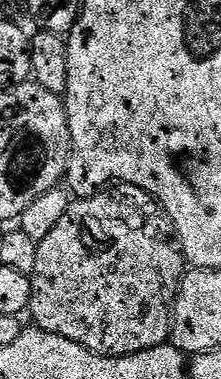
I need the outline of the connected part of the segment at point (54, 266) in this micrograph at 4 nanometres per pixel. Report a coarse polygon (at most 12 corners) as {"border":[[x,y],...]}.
{"border":[[133,185],[81,198],[30,277],[35,327],[99,356],[169,343],[186,275],[138,266]]}

